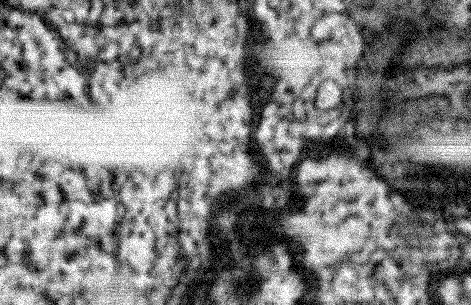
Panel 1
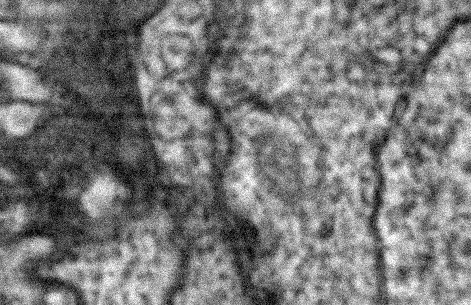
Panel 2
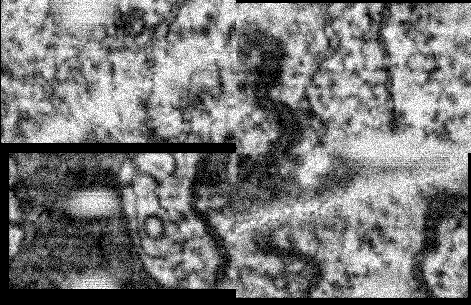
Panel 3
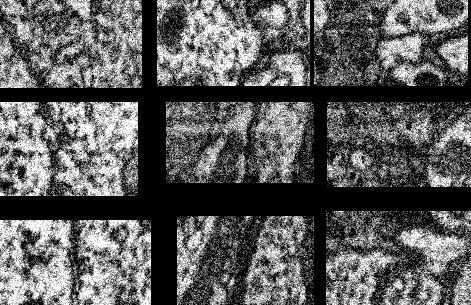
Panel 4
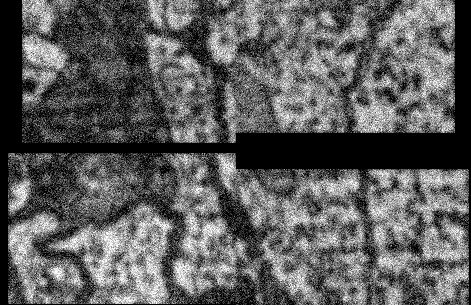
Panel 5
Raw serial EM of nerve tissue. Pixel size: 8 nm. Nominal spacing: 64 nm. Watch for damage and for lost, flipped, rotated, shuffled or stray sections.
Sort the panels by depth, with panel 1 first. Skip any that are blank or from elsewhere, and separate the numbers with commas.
1, 3, 2, 5, 4

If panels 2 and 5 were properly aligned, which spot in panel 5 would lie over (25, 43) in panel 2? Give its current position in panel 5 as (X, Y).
(29, 10)

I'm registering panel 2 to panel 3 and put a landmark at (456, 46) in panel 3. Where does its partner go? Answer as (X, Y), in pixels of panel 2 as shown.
(450, 234)

